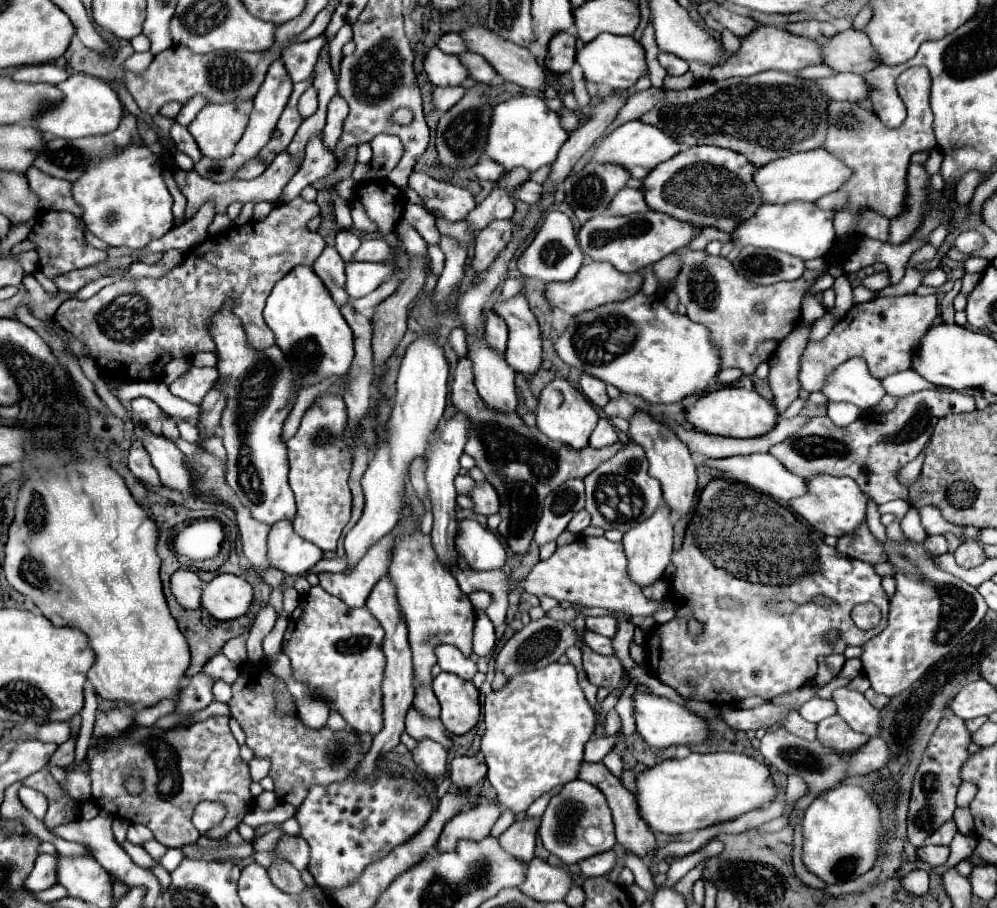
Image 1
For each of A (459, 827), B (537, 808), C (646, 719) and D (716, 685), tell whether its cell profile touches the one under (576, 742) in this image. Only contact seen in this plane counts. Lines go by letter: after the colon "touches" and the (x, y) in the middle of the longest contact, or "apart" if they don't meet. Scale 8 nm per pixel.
A: touches (498, 803)
B: touches (542, 795)
C: apart
D: apart

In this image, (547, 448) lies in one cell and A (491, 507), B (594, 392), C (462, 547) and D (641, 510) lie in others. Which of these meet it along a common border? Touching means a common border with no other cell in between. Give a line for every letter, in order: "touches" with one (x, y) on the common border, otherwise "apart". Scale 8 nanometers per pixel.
A: touches (497, 493)
B: apart
C: touches (501, 540)
D: touches (603, 462)

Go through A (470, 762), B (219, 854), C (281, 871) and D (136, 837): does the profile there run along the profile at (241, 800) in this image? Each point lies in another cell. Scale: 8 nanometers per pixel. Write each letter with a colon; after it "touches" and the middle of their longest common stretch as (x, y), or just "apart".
A: apart
B: touches (220, 837)
C: apart
D: touches (145, 827)

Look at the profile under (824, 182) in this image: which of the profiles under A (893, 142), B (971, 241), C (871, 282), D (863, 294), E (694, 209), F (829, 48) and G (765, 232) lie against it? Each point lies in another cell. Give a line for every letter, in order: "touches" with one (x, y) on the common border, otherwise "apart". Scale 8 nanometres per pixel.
A: touches (842, 162)
B: apart
C: apart
D: apart
E: touches (756, 186)
F: apart
G: touches (787, 203)

